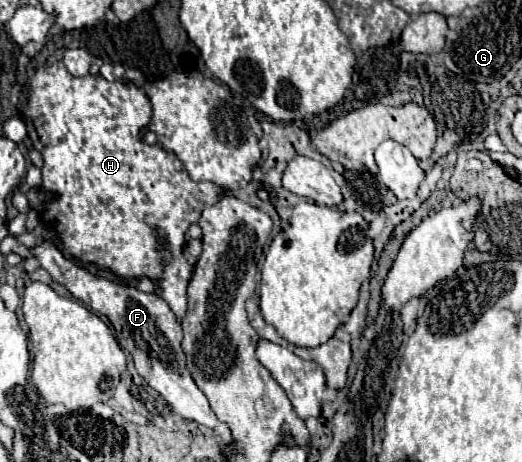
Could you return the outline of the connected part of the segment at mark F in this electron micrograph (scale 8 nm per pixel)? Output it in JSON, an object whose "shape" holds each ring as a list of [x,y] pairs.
{"shape":[[[41,243],[39,247],[33,247],[31,253],[37,257],[43,269],[49,271],[49,275],[65,285],[71,295],[79,301],[83,301],[87,307],[91,307],[97,313],[103,313],[111,325],[115,327],[117,341],[123,351],[133,355],[135,369],[143,379],[171,405],[171,409],[187,421],[195,421],[201,425],[207,425],[215,437],[219,437],[225,445],[233,443],[233,435],[229,435],[229,427],[221,423],[205,399],[205,393],[195,385],[193,377],[189,375],[185,353],[181,349],[181,325],[177,323],[173,311],[167,307],[167,303],[155,295],[155,293],[141,293],[135,287],[129,287],[127,283],[109,281],[103,277],[97,277],[89,273],[83,267],[77,267],[77,263],[69,257],[65,257],[55,245]]]}

